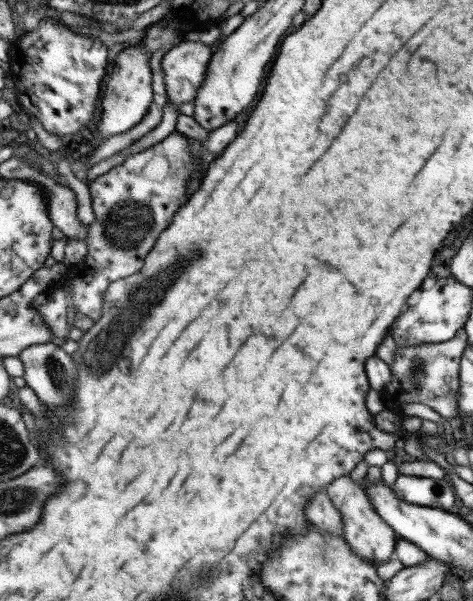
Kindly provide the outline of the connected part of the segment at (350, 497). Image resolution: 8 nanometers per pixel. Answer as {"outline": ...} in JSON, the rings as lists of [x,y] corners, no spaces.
{"outline":[[[344,475],[334,481],[327,489],[332,501],[340,508],[345,518],[347,539],[352,549],[366,561],[372,561],[374,565],[382,565],[392,561],[396,557],[398,541],[402,538],[396,529],[387,523],[376,511],[370,496],[358,483],[354,483],[350,476]]]}

